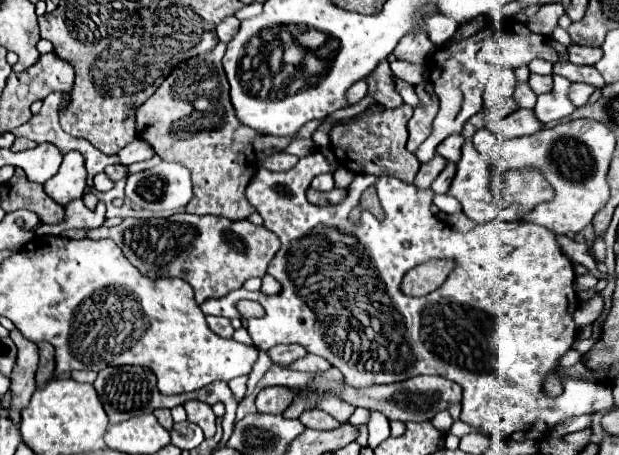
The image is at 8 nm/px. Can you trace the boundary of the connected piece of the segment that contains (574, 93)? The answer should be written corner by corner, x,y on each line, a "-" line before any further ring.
572,83
569,98
571,98
573,105
578,108
585,105
585,102
589,100
589,96
591,96
595,90
599,90
599,88
589,86
589,84
585,83

